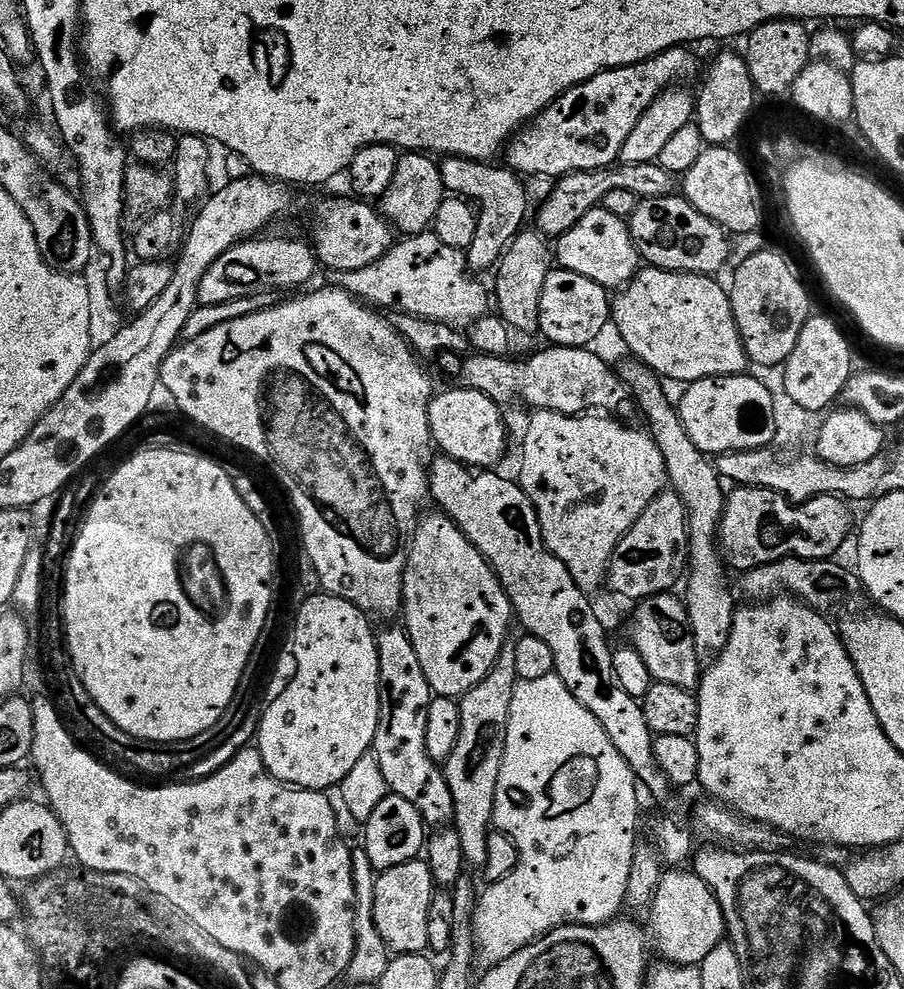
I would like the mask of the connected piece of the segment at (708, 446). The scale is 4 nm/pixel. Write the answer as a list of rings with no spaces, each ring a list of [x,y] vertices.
[[[752,374],[696,380],[683,390],[684,397],[678,400],[682,426],[686,426],[686,434],[690,434],[694,446],[709,457],[767,448],[775,441],[776,396]]]

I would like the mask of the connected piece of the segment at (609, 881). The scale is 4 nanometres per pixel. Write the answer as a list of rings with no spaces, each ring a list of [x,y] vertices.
[[[558,675],[547,676],[546,678],[534,678],[533,680],[520,680],[514,690],[514,702],[510,702],[510,722],[506,730],[506,746],[504,747],[504,757],[502,758],[502,770],[498,774],[498,790],[494,798],[494,814],[492,823],[501,832],[505,832],[516,844],[516,849],[520,855],[516,869],[506,878],[498,882],[488,884],[479,893],[476,901],[476,913],[474,914],[473,936],[475,937],[475,947],[480,948],[490,958],[492,964],[500,964],[506,958],[518,954],[527,944],[532,944],[535,940],[540,940],[548,932],[556,928],[561,928],[567,924],[581,924],[582,926],[594,926],[595,924],[610,924],[621,915],[620,907],[625,907],[628,898],[628,887],[630,886],[630,870],[634,862],[634,854],[638,847],[636,841],[636,823],[640,820],[640,796],[636,793],[638,781],[634,770],[614,750],[614,742],[602,730],[602,722],[570,694],[566,682]]]

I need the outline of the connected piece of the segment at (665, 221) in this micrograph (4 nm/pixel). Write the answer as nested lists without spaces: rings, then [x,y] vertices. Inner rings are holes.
[[[683,195],[641,200],[634,214],[627,219],[628,229],[645,265],[667,272],[689,272],[699,276],[715,277],[732,256],[729,233],[716,225],[706,214],[698,214]]]

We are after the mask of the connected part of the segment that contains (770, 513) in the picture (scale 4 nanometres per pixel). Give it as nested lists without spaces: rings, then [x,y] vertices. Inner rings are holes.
[[[739,486],[733,487],[731,491],[727,493],[725,502],[724,502],[724,517],[720,519],[720,535],[718,537],[720,541],[720,547],[722,549],[722,555],[727,561],[729,565],[732,564],[737,568],[740,574],[745,572],[749,572],[751,568],[757,568],[758,566],[762,566],[763,564],[769,564],[770,562],[774,562],[775,560],[784,560],[788,556],[797,556],[798,558],[802,558],[803,560],[827,560],[829,558],[835,557],[837,554],[836,551],[839,550],[840,547],[843,546],[844,543],[849,540],[854,532],[854,524],[852,528],[852,512],[848,508],[849,505],[845,503],[841,497],[838,496],[816,496],[812,500],[808,500],[805,504],[795,505],[792,501],[786,499],[782,494],[778,494],[777,492],[771,492],[770,490],[766,490],[765,488],[741,488]]]

